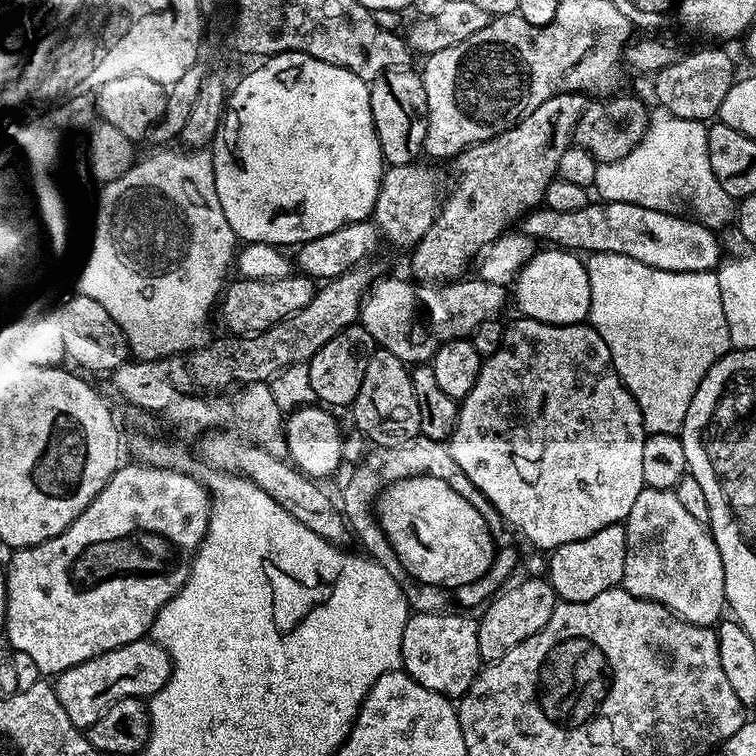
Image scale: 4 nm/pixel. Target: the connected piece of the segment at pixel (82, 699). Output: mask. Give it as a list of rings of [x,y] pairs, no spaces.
[[[127,644],[107,652],[102,658],[94,658],[94,662],[82,662],[59,677],[60,697],[70,718],[74,718],[80,728],[87,730],[98,722],[98,718],[102,718],[102,714],[106,714],[106,710],[110,710],[110,706],[114,706],[114,702],[131,696],[147,698],[158,691],[168,678],[169,667],[164,653],[155,644]]]

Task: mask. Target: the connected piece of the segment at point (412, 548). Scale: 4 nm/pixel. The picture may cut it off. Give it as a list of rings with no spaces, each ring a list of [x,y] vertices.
[[[423,475],[400,478],[397,481],[384,480],[376,492],[372,492],[372,500],[368,500],[368,524],[372,524],[372,532],[380,532],[380,540],[384,540],[384,548],[388,548],[392,567],[405,575],[406,581],[447,590],[459,589],[460,585],[475,580],[480,576],[489,555],[488,544],[484,541],[484,528],[480,517],[450,486],[446,480]]]

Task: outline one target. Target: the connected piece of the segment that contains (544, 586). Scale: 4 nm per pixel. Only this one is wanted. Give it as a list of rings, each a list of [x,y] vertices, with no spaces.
[[[522,572],[505,581],[479,609],[476,625],[481,657],[491,658],[502,655],[506,650],[510,650],[510,646],[514,646],[514,642],[518,642],[518,638],[530,634],[530,630],[543,624],[545,618],[552,613],[554,601],[547,575],[540,573],[539,576],[536,572]]]

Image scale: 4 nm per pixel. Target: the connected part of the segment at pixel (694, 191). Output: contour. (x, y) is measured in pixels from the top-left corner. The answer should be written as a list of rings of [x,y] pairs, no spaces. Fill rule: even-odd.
[[[653,107],[650,111],[651,121],[637,139],[630,154],[617,165],[605,165],[593,169],[593,191],[608,204],[631,206],[645,211],[668,212],[674,206],[688,204],[700,217],[703,227],[712,231],[727,229],[733,220],[735,199],[723,192],[715,179],[711,177],[707,161],[705,143],[705,124],[698,122],[675,121],[662,110]]]

